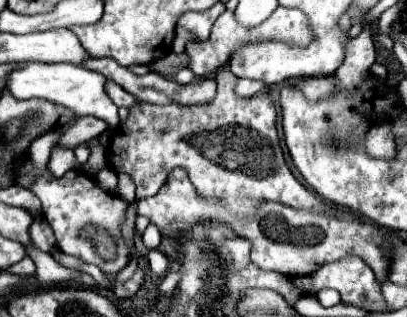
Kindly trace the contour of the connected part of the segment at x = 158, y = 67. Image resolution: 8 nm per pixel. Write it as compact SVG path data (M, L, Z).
M171 53L171 55L167 55L167 57L163 57L163 59L155 61L155 63L151 63L149 67L151 67L151 71L167 71L167 73L171 73L173 69L185 67L185 65L187 65L187 55L185 53L181 53L181 55Z

